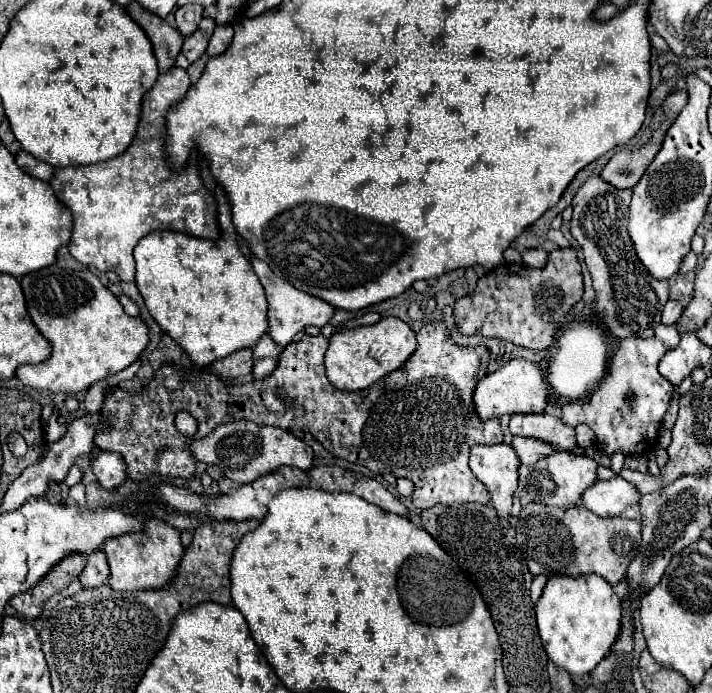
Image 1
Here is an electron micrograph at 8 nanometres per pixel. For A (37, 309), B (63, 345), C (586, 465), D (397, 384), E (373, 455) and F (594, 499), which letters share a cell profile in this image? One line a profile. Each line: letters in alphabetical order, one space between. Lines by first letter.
A B
C
D E
F

